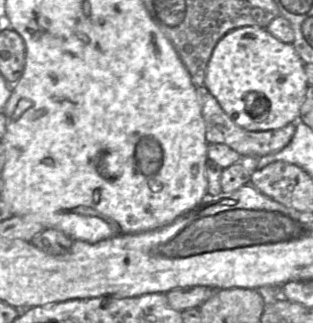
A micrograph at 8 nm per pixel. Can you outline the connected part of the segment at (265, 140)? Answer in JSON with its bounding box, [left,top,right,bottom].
[198,86,297,156]

